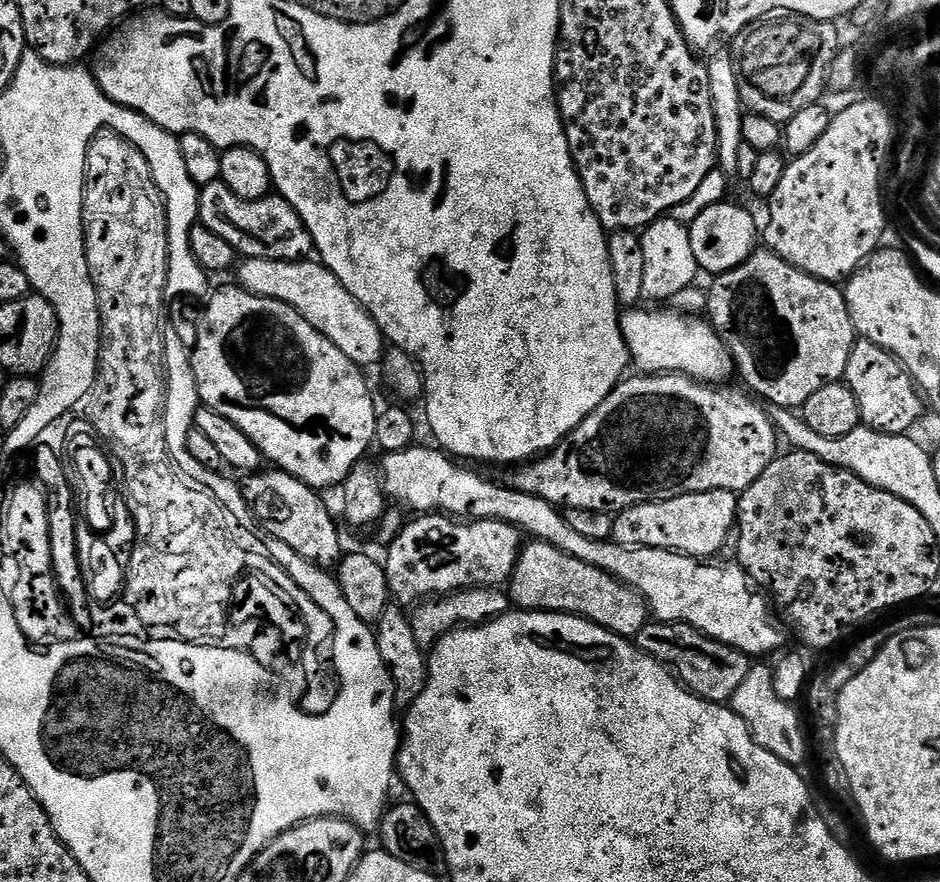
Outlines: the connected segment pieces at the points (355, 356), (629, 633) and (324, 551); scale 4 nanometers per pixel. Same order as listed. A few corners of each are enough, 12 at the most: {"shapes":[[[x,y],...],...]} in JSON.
{"shapes":[[[254,258],[239,287],[294,306],[350,362],[383,361],[380,328],[325,264]],[[554,546],[521,547],[510,600],[635,638],[635,588]],[[253,472],[244,501],[263,531],[325,570],[342,555],[317,489]]]}

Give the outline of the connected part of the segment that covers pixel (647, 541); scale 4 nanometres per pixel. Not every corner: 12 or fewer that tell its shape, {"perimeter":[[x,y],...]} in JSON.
{"perimeter":[[695,492],[615,513],[612,540],[712,558],[737,493]]}

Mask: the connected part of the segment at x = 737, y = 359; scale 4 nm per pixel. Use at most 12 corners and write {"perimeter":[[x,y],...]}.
{"perimeter":[[778,253],[719,273],[707,319],[738,376],[800,410],[843,381],[844,293]]}

